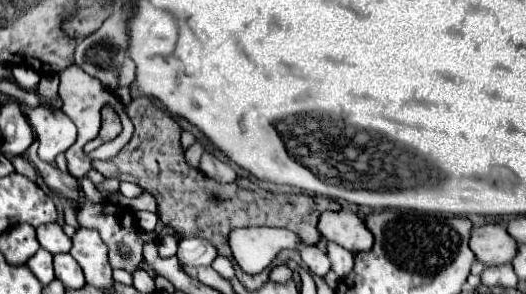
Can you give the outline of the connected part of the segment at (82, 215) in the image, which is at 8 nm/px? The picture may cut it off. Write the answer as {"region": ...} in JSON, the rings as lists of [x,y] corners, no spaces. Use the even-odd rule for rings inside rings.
{"region":[[[85,202],[85,206],[77,214],[77,222],[81,226],[87,226],[87,228],[97,228],[103,242],[109,246],[111,268],[123,268],[127,272],[133,272],[137,266],[141,266],[141,262],[143,262],[143,242],[145,240],[155,240],[155,236],[157,236],[155,232],[141,230],[129,208],[123,208],[123,206],[117,206],[117,204],[111,204],[111,202],[105,202],[105,204]],[[121,246],[129,252],[129,256],[119,256]]]}

